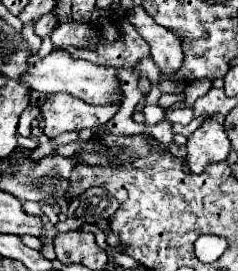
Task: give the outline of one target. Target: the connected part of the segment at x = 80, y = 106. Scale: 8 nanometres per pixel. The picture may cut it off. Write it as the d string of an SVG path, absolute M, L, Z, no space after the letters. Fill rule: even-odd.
M48 94L40 106L44 116L44 134L48 138L54 138L62 132L102 126L110 122L118 110L120 102L94 106L68 94Z

